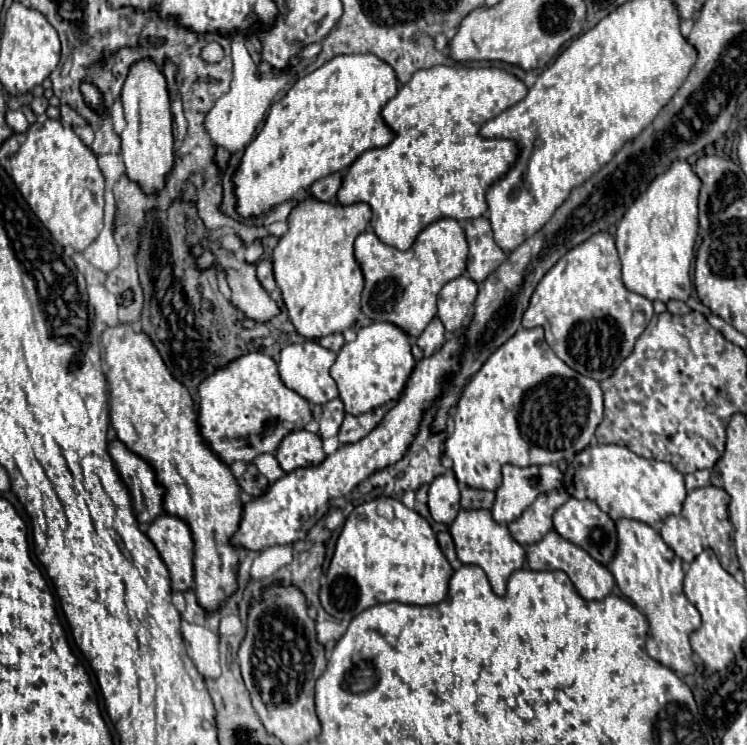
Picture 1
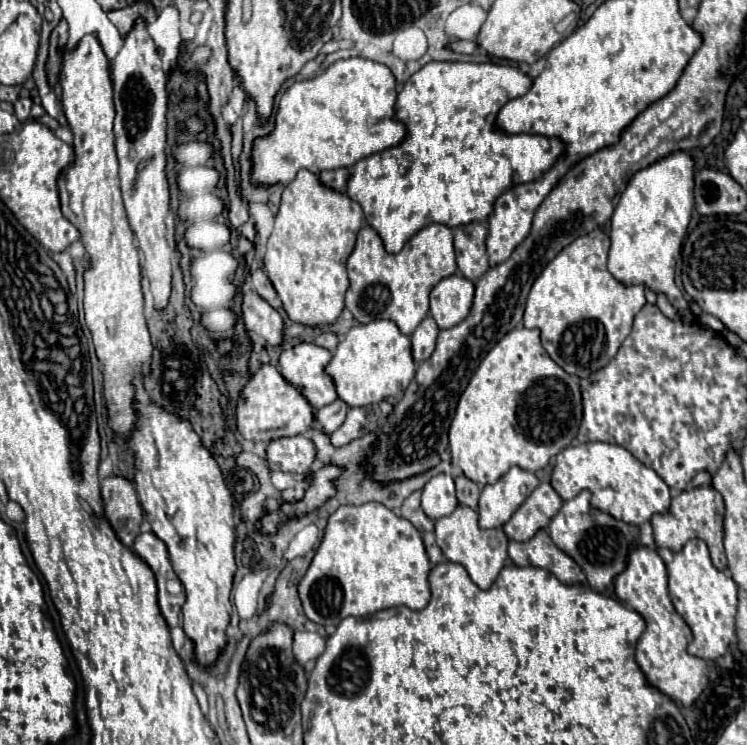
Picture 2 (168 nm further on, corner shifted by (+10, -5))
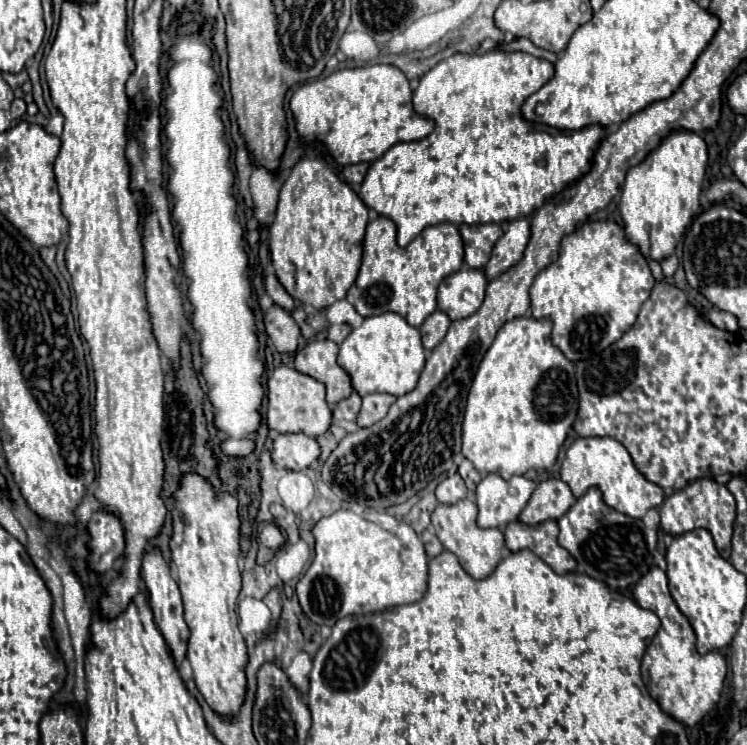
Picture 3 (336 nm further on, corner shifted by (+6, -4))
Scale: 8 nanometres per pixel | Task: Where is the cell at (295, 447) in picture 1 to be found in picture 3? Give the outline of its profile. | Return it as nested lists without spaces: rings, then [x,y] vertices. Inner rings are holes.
[[[304,433],[278,435],[272,447],[272,461],[286,469],[308,469],[320,457],[320,447],[314,437]]]

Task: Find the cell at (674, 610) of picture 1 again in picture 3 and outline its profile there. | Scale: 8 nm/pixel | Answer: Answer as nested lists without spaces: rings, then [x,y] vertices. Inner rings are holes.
[[[650,569],[650,573],[646,573],[636,583],[634,597],[640,607],[654,611],[662,621],[662,627],[658,629],[642,659],[642,679],[648,687],[648,693],[654,697],[654,701],[660,705],[664,713],[668,713],[670,717],[688,727],[694,727],[720,699],[724,677],[728,671],[726,659],[722,655],[720,659],[706,659],[696,651],[694,629],[676,607],[668,591],[666,573],[662,569]]]

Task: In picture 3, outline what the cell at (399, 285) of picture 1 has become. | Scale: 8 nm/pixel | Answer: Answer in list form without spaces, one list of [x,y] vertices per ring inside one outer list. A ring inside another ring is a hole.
[[[388,217],[370,221],[364,235],[364,257],[358,279],[348,289],[348,301],[362,317],[394,311],[410,325],[420,327],[424,319],[436,311],[436,291],[444,277],[456,273],[464,261],[464,247],[458,227],[452,223],[438,223],[426,227],[412,243],[398,247],[396,225]]]

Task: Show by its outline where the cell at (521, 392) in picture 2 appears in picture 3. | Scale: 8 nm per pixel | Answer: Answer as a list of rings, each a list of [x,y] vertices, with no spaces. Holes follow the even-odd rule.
[[[516,317],[496,333],[496,339],[480,361],[462,423],[462,453],[482,475],[498,473],[500,477],[510,479],[512,475],[524,475],[528,469],[548,469],[556,463],[558,451],[566,441],[578,411],[578,391],[574,365],[550,343],[550,331],[552,321],[548,317]]]

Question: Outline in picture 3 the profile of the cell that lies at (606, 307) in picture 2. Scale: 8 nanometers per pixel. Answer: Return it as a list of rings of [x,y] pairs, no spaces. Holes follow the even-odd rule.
[[[586,221],[574,233],[562,239],[560,257],[552,265],[548,265],[542,273],[538,273],[538,277],[534,279],[530,287],[532,299],[530,309],[536,319],[540,317],[552,319],[554,323],[552,343],[570,361],[580,361],[602,353],[602,349],[618,341],[618,337],[622,337],[622,333],[626,333],[634,325],[642,303],[650,297],[652,287],[654,275],[648,267],[648,261],[640,253],[640,249],[626,239],[624,229],[614,221]]]

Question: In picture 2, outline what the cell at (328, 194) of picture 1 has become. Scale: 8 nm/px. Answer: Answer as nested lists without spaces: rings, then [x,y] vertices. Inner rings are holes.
[[[338,168],[338,170],[326,170],[318,174],[320,182],[336,192],[346,192],[346,180],[348,180],[348,170],[346,168]]]

